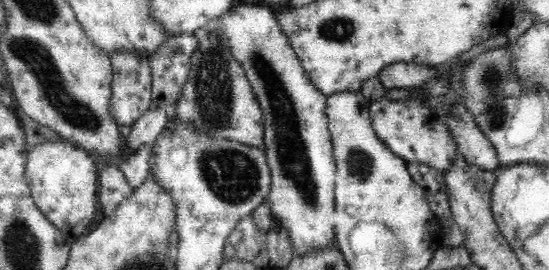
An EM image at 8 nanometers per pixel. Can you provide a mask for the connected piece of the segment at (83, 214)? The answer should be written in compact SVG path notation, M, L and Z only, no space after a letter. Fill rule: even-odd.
M45 141L35 145L28 151L28 158L25 166L25 179L29 183L32 199L36 207L45 215L45 218L55 226L56 230L68 240L69 244L74 243L80 236L85 234L85 228L93 222L98 200L98 163L93 159L87 150L65 141Z

